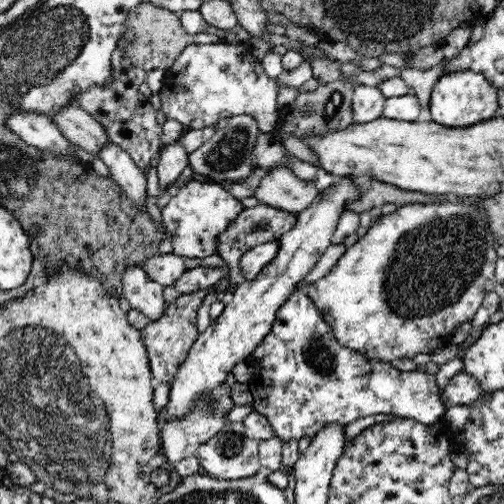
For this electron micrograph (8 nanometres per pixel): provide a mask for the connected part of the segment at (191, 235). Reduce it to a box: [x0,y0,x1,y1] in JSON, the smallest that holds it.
[161,177,244,260]

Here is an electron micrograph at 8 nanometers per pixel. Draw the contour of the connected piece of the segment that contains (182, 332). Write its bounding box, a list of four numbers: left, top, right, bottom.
[141,276,230,383]

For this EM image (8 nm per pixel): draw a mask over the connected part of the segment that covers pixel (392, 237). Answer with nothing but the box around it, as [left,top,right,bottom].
[307,197,498,362]

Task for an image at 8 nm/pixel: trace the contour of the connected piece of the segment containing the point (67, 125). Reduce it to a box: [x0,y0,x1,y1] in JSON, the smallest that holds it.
[50,104,111,158]

